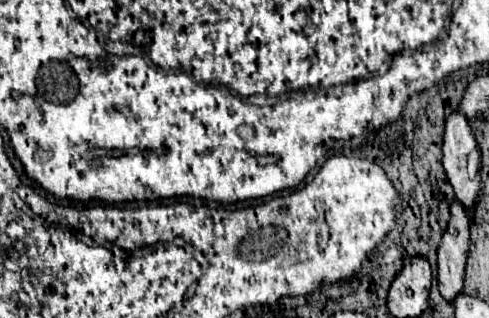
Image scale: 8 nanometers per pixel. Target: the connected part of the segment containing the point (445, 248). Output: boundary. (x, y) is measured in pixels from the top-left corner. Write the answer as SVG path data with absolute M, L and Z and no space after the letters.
M457 200L451 202L451 218L443 232L437 258L439 258L439 292L449 302L463 290L463 270L469 250L469 218Z

